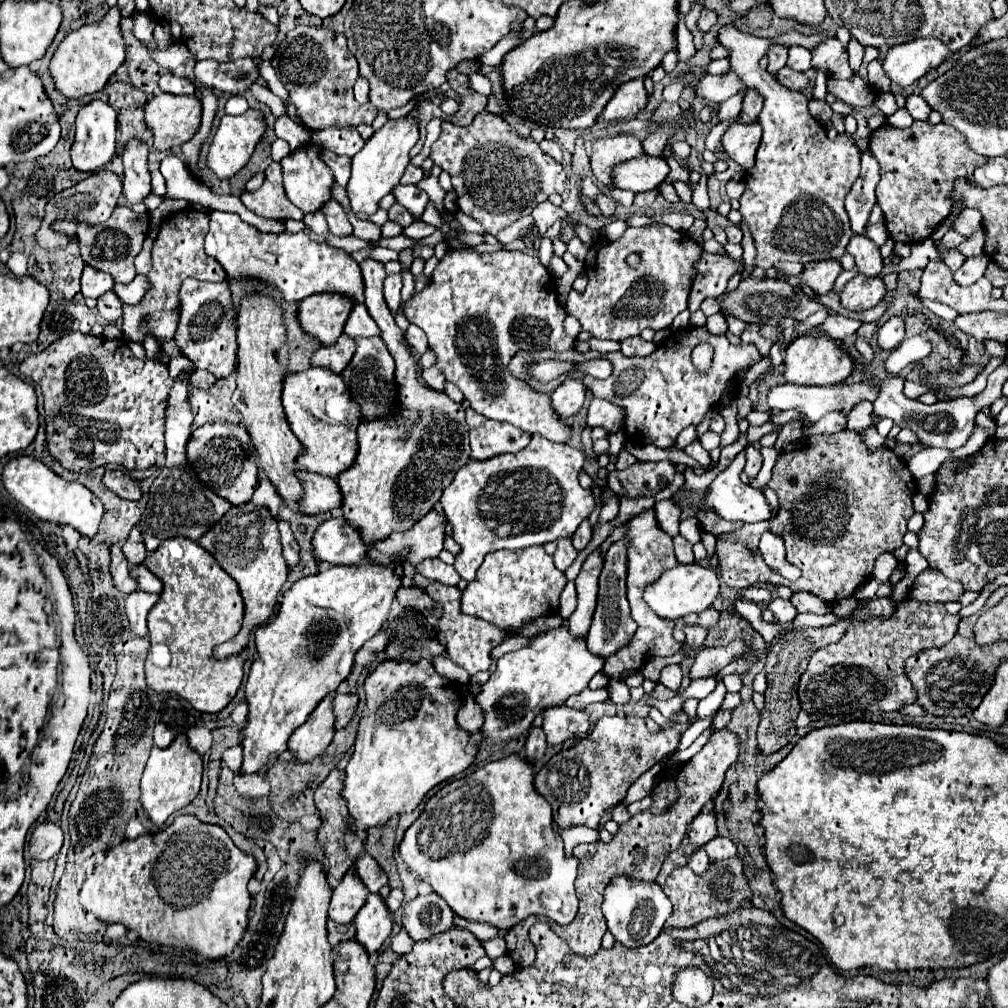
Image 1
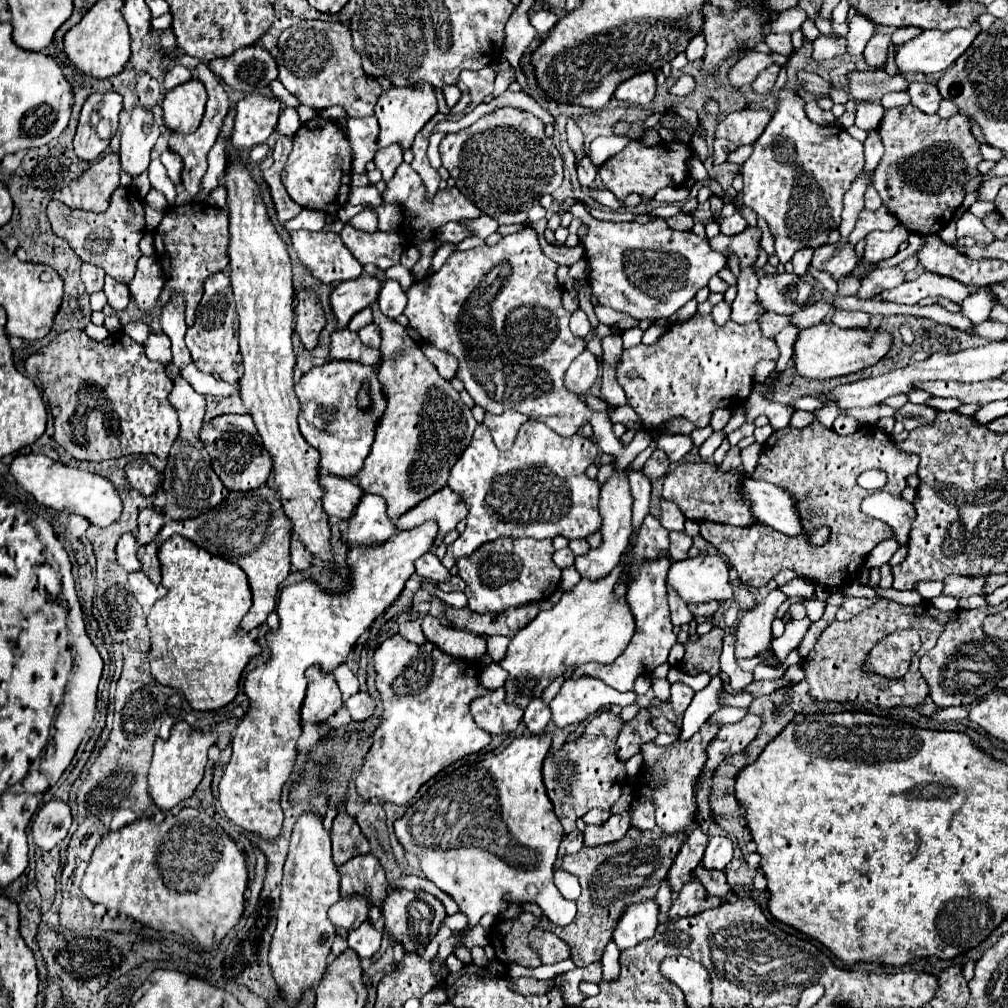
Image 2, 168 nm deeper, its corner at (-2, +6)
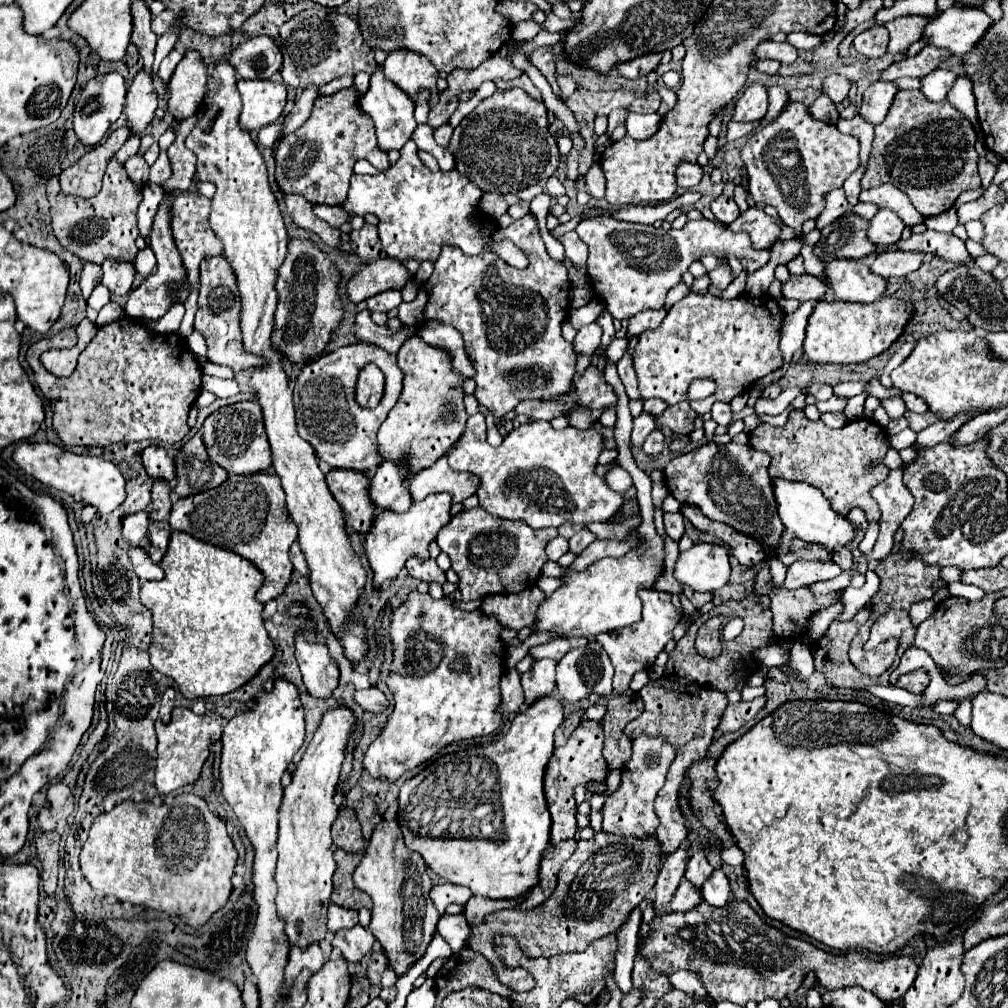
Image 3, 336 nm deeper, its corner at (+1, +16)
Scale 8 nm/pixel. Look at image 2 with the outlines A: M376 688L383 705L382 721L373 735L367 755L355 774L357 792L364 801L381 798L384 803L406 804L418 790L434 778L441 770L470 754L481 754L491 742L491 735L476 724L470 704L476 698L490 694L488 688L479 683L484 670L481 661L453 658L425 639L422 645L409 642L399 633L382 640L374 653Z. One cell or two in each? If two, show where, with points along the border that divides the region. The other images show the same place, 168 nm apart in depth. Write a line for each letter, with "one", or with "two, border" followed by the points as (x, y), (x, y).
A: one

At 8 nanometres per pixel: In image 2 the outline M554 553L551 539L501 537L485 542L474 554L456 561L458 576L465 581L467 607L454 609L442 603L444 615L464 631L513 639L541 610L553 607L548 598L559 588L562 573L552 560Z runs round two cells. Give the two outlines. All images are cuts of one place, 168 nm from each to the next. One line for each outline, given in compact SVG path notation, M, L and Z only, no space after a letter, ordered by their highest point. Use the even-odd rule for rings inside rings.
M508 538L485 542L474 554L456 561L459 577L465 581L467 607L479 614L502 613L517 606L548 599L559 588L562 570L553 562L551 539Z
M546 599L517 606L502 613L488 612L486 614L472 612L468 607L454 609L446 603L442 603L442 606L446 618L456 624L459 629L476 635L499 635L513 639L515 634L527 626L528 622L532 622L541 610L552 608L553 604Z

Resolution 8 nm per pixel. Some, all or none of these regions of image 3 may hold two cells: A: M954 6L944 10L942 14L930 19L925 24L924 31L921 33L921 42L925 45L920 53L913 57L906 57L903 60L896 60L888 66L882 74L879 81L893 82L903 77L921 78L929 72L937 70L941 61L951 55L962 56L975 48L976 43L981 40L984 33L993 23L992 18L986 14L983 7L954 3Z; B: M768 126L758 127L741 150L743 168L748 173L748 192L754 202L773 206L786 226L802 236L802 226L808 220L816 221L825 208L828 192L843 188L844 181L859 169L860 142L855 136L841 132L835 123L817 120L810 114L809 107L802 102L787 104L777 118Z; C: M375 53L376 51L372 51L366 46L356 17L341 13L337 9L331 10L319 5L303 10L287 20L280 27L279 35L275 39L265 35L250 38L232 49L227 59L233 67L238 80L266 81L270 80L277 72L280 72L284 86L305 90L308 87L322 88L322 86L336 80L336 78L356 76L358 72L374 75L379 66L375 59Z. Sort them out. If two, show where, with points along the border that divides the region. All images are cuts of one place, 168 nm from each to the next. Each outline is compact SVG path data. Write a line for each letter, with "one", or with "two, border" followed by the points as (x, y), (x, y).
A: two, border (925, 47), (938, 47), (948, 50), (951, 54)
B: one
C: two, border (275, 39), (274, 42), (282, 56), (279, 71)

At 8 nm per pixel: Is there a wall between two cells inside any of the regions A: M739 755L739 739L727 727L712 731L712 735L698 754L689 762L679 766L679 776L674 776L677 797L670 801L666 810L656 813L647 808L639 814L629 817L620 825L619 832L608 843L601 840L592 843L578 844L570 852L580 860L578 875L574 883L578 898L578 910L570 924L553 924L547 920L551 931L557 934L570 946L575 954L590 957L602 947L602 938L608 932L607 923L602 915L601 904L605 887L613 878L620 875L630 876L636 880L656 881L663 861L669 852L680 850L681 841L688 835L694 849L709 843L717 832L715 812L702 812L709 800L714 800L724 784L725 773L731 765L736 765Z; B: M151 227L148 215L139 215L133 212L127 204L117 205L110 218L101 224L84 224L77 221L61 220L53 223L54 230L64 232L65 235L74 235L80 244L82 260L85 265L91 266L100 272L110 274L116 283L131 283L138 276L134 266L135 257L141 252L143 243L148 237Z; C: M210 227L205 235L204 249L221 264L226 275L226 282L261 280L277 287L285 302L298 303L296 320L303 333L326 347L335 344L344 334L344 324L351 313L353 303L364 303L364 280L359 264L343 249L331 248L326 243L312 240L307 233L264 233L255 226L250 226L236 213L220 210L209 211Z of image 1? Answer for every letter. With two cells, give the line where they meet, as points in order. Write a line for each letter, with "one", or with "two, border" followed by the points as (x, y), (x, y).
A: two, border (701, 812), (689, 823), (686, 833)
B: one
C: two, border (354, 302), (350, 298), (336, 292), (319, 292), (304, 297), (298, 303)

